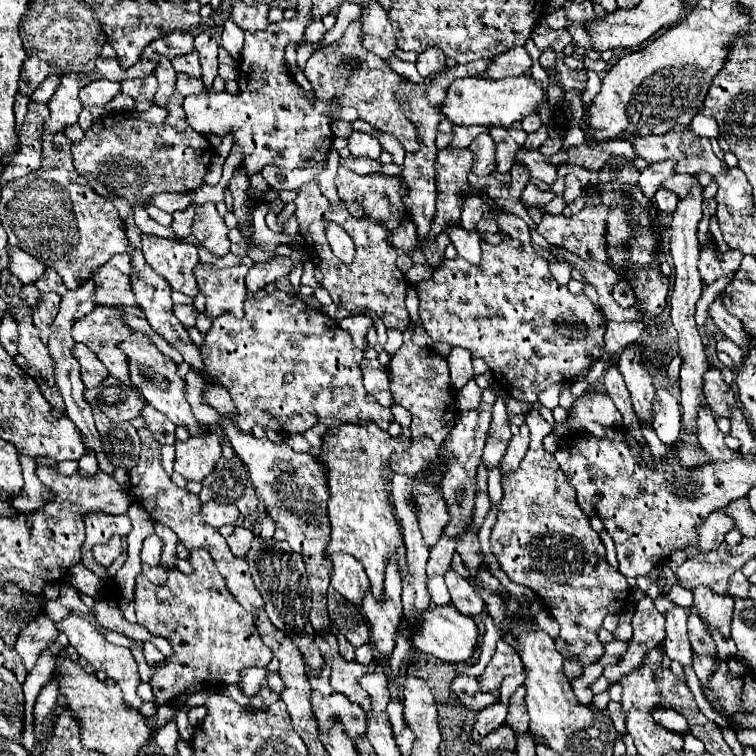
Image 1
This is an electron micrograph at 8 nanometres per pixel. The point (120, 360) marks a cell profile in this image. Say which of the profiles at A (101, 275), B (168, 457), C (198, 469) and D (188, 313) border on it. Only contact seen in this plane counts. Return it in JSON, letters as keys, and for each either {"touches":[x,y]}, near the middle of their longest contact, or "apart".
{"A":{"touches":[106,304]},"B":"apart","C":"apart","D":"apart"}

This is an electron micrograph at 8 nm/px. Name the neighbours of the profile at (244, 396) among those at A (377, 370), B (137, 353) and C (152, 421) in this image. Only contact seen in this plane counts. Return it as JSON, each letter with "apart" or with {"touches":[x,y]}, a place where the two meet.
{"A":{"touches":[368,391]},"B":{"touches":[190,404]},"C":"apart"}

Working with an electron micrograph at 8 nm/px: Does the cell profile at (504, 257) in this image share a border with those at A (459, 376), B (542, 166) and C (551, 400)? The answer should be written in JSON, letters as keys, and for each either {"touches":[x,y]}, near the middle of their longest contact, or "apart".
{"A":{"touches":[464,348]},"B":"apart","C":{"touches":[549,386]}}

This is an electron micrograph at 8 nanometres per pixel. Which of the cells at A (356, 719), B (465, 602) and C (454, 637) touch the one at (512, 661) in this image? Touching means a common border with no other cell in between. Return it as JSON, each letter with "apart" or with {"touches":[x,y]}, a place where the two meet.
{"A":"apart","B":"apart","C":"apart"}

